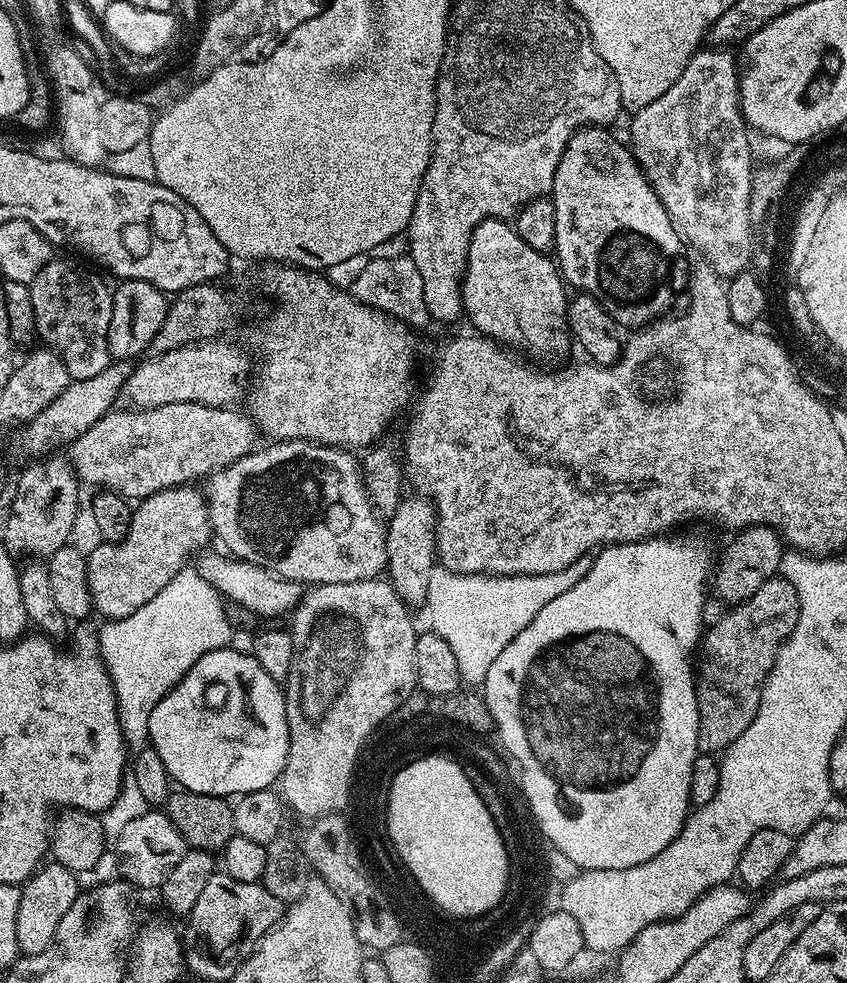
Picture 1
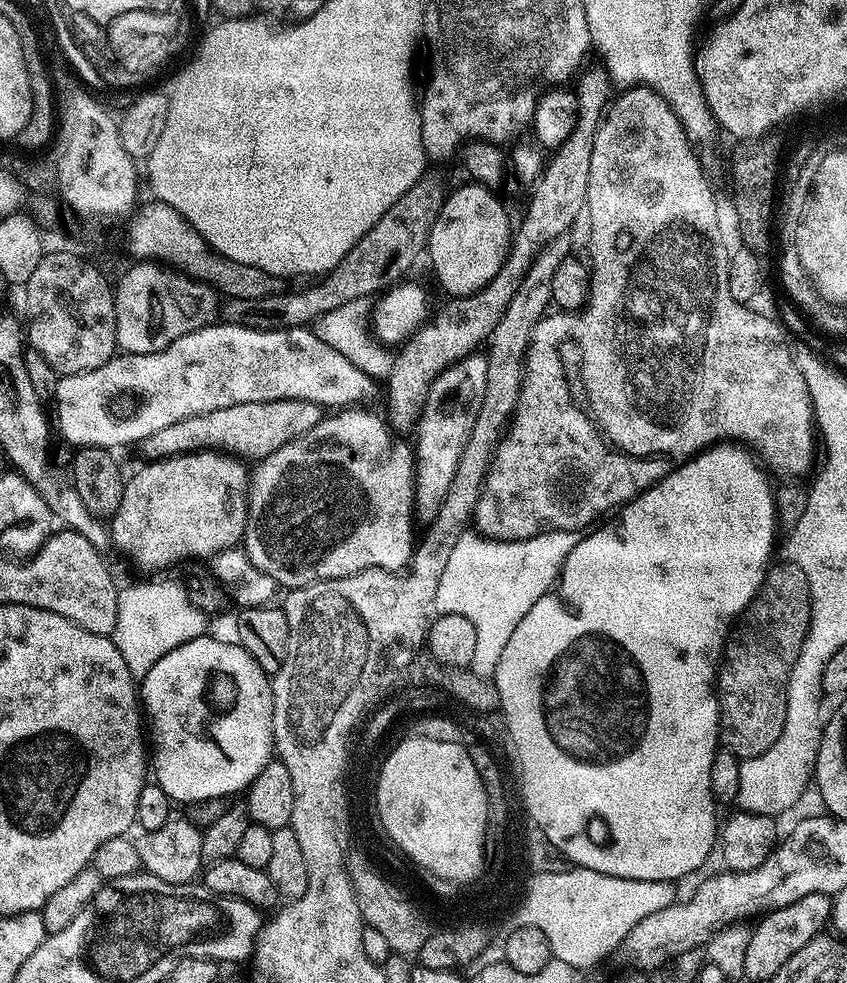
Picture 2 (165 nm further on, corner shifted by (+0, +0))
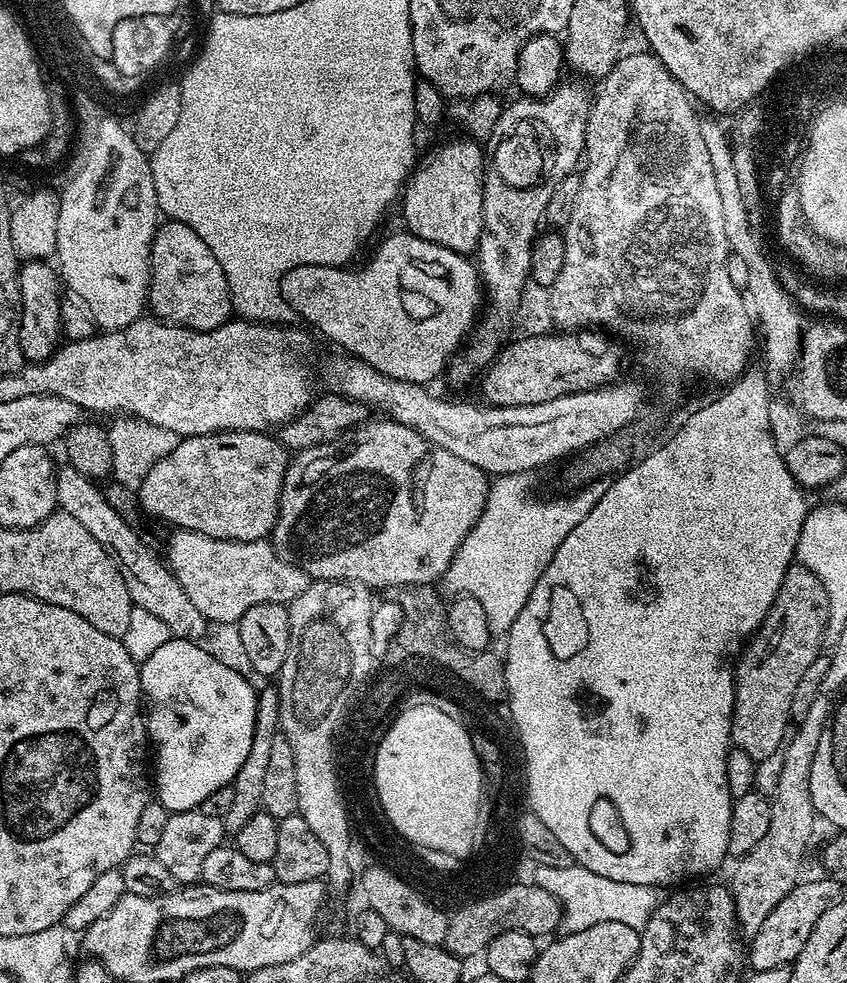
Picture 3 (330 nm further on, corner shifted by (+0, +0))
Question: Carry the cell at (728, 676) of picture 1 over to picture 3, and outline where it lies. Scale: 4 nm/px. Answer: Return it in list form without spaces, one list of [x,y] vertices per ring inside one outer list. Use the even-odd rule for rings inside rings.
[[[793,562],[782,578],[782,586],[778,586],[778,594],[764,615],[759,628],[748,637],[738,659],[734,664],[734,706],[732,707],[731,743],[738,750],[746,750],[750,758],[757,762],[777,755],[784,748],[789,735],[788,719],[793,719],[792,703],[794,690],[798,690],[798,682],[802,674],[822,654],[820,643],[826,640],[828,619],[830,618],[830,598],[826,594],[826,586],[818,582],[818,574],[799,562]]]

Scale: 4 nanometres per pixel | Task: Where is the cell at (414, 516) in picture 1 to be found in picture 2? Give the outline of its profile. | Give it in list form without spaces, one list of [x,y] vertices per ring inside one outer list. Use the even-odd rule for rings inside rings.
[[[473,354],[454,362],[442,370],[442,374],[430,386],[430,394],[426,394],[420,420],[414,429],[414,516],[417,521],[435,520],[438,506],[442,506],[446,498],[446,490],[450,490],[450,482],[454,482],[462,450],[466,450],[478,410],[482,410],[487,361],[487,355]]]

